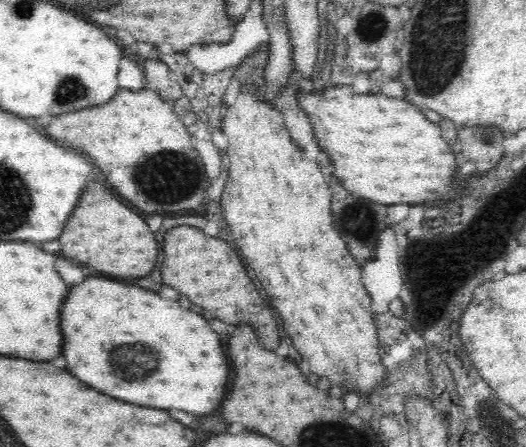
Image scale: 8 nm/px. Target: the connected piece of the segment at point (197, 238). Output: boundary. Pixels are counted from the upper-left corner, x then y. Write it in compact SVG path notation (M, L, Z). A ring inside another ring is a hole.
M181 225L165 233L163 255L165 255L165 261L161 267L161 277L165 285L171 285L173 289L177 289L193 305L199 305L211 311L211 315L215 319L223 319L223 323L239 325L241 321L245 321L257 331L261 345L269 351L273 351L281 343L277 323L273 321L273 313L265 311L259 291L253 287L237 251L231 245L227 245L221 239L207 237L195 227Z

